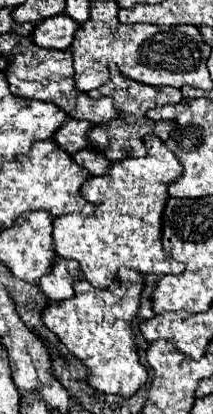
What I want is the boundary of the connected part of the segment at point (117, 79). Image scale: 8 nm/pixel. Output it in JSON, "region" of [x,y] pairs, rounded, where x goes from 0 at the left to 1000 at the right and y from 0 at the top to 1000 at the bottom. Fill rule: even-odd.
{"region":[[[512,159],[512,174],[521,174],[521,198],[502,198],[493,208],[474,208],[455,217],[427,217],[418,232],[427,237],[465,237],[465,227],[521,232],[540,242],[549,266],[568,266],[568,280],[521,290],[521,295],[446,304],[418,319],[418,357],[446,357],[465,367],[484,362],[484,372],[521,391],[615,382],[615,377],[671,377],[671,372],[690,372],[671,333],[709,319],[709,304],[718,304],[718,290],[690,285],[690,266],[737,261],[737,256],[775,256],[775,251],[850,246],[859,242],[850,217],[803,213],[803,208],[700,208],[700,203],[634,198],[615,188],[577,188],[577,179],[559,179],[559,164],[540,164],[540,159]]]}

